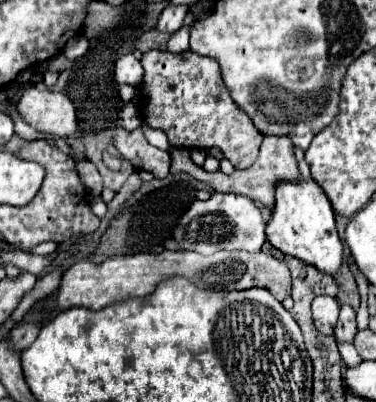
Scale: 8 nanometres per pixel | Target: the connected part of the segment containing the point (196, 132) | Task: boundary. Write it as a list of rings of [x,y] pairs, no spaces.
[[[150,49],[142,55],[142,67],[142,121],[146,121],[152,129],[162,129],[172,147],[218,147],[236,169],[246,169],[258,159],[262,135],[254,127],[252,119],[232,101],[222,81],[218,61],[198,55],[190,49],[184,53]]]

